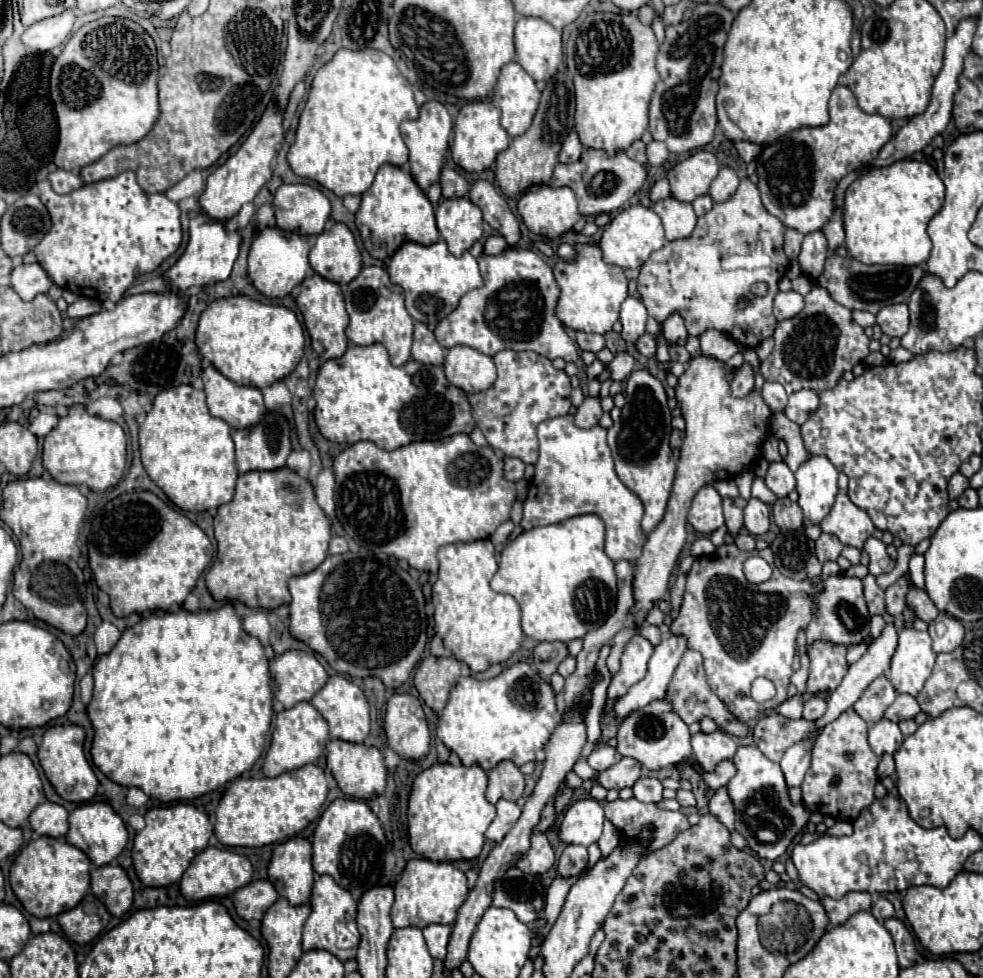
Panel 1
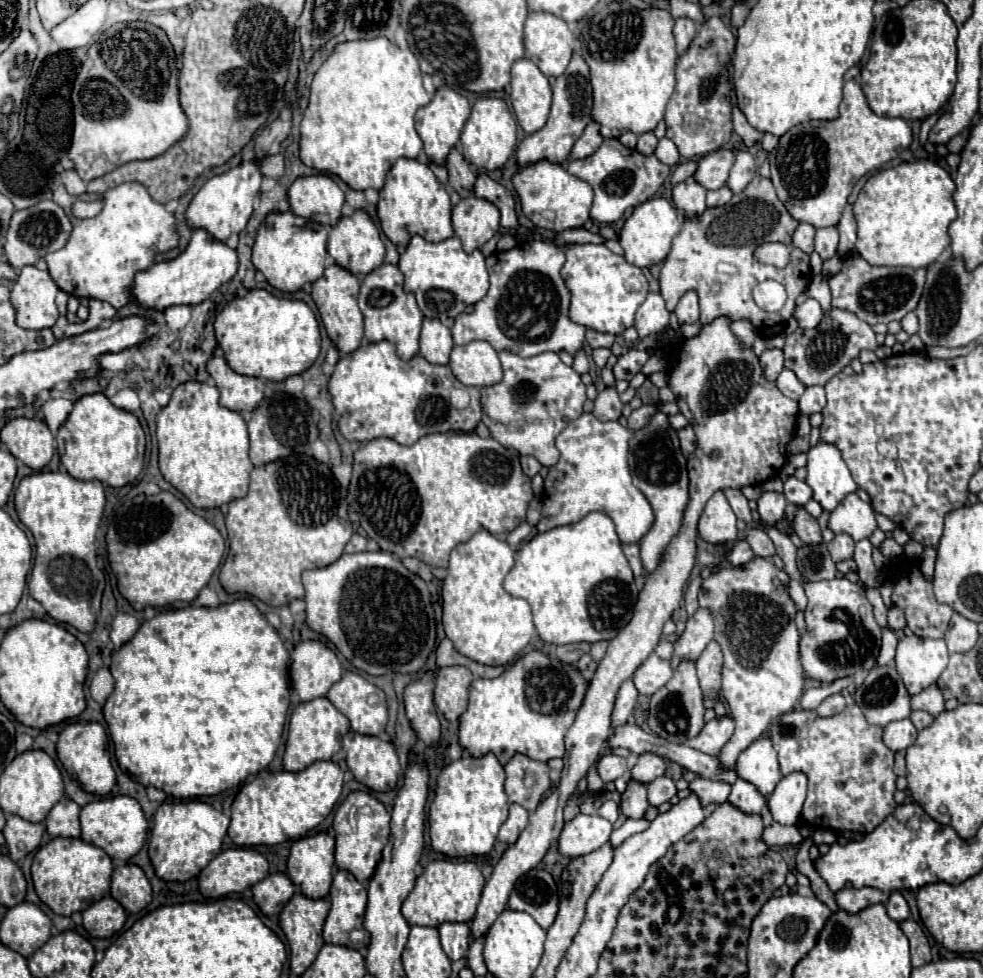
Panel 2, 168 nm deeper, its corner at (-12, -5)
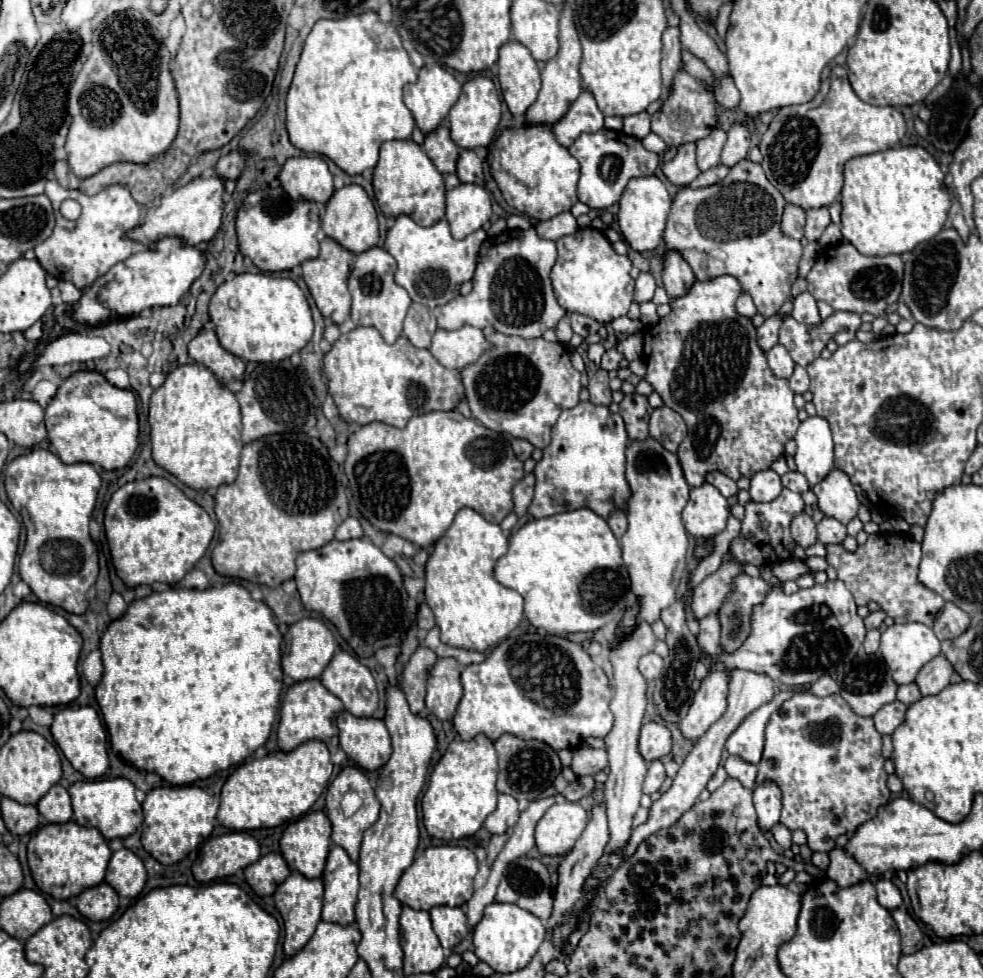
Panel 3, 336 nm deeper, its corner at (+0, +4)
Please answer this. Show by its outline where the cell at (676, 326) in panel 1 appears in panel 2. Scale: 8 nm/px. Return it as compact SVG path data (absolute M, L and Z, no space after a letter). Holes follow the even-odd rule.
M689 291L681 297L681 301L677 303L675 307L675 313L677 313L677 319L681 323L693 323L693 321L699 321L699 297L695 291Z

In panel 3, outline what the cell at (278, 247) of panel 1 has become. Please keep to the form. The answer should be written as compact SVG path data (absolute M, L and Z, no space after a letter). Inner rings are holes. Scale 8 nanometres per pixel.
M259 188L251 192L237 212L239 252L249 256L261 272L281 272L319 256L319 208L313 202L289 200L283 188Z

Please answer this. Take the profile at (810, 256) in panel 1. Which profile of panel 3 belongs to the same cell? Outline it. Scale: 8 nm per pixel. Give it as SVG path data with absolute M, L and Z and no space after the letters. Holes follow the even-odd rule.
M815 208L807 212L807 224L805 224L805 238L809 242L817 242L823 234L823 230L829 226L829 210L827 208Z

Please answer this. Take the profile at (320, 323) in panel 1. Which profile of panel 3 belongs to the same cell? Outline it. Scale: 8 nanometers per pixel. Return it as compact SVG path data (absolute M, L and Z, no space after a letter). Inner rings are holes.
M323 238L321 252L315 260L307 260L307 262L301 264L305 284L307 284L307 288L313 296L319 312L323 314L325 320L329 320L333 324L343 324L349 316L351 296L349 296L349 290L347 290L347 278L349 278L349 272L351 272L351 264L353 264L353 254L349 250L341 248L331 238Z

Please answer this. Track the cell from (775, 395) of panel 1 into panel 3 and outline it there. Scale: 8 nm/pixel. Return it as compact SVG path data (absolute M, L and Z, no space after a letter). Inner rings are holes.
M777 344L775 348L771 348L767 352L767 362L769 362L769 368L771 372L777 376L777 378L789 378L793 374L793 360L791 356L785 352L785 348L781 344Z

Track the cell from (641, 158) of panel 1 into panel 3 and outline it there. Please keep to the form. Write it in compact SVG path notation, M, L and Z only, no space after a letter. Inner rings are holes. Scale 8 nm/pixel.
M639 112L639 114L633 114L633 116L625 116L623 118L625 122L625 128L623 132L629 134L629 136L635 136L635 138L645 138L651 128L649 128L649 114L647 112Z

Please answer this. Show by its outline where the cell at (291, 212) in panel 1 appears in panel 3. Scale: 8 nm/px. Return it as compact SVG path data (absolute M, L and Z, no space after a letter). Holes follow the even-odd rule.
M319 156L289 158L279 172L279 182L291 200L325 204L333 196L333 176Z

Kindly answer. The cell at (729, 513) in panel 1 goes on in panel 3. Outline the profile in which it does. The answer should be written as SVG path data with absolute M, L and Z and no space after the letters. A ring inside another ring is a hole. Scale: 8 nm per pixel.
M711 472L711 474L707 476L707 482L713 484L725 498L731 498L731 496L737 494L737 486L735 486L735 482L733 482L729 476L721 474L721 472Z

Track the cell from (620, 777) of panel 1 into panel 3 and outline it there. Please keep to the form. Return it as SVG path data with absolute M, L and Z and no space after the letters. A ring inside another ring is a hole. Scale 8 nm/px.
M645 722L639 734L639 754L645 762L659 760L671 752L671 732L659 722Z

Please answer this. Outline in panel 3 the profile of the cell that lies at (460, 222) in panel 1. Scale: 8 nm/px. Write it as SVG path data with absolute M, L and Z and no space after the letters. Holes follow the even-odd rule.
M459 184L447 192L447 222L455 240L463 240L491 218L491 198L477 184Z

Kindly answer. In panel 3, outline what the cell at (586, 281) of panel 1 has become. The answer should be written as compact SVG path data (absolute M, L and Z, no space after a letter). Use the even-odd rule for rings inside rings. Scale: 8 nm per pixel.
M577 230L575 234L557 240L557 262L551 270L555 298L569 314L577 312L607 324L629 312L635 286L635 280L629 274L631 268L631 260L627 256L619 256L601 230Z

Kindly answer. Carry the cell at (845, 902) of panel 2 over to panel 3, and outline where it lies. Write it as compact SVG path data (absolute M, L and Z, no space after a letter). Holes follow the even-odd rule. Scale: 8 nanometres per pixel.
M833 848L829 852L829 856L831 856L831 864L827 868L827 876L837 886L849 888L849 886L855 886L855 884L869 880L869 874L849 854L845 854L841 848Z

